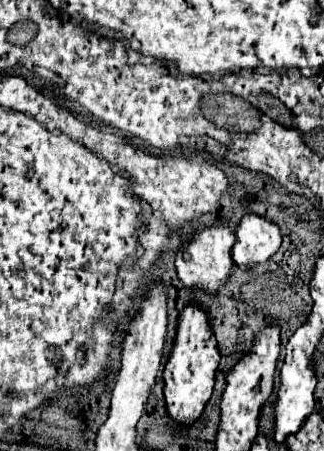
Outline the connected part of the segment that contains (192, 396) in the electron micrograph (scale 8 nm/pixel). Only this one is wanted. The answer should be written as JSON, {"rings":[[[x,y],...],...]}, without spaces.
{"rings":[[[186,307],[180,313],[178,321],[178,335],[174,341],[172,355],[164,369],[164,397],[168,413],[174,421],[188,425],[196,421],[212,395],[214,389],[214,375],[220,363],[220,353],[216,347],[216,339],[208,325],[206,315],[198,307]]]}

